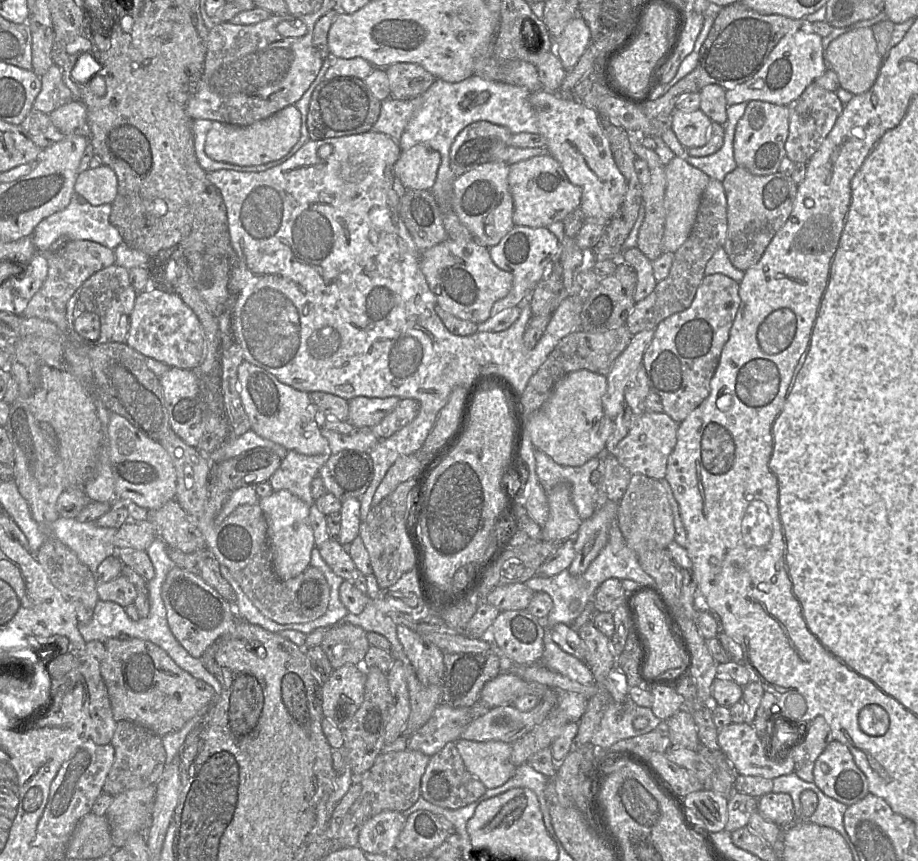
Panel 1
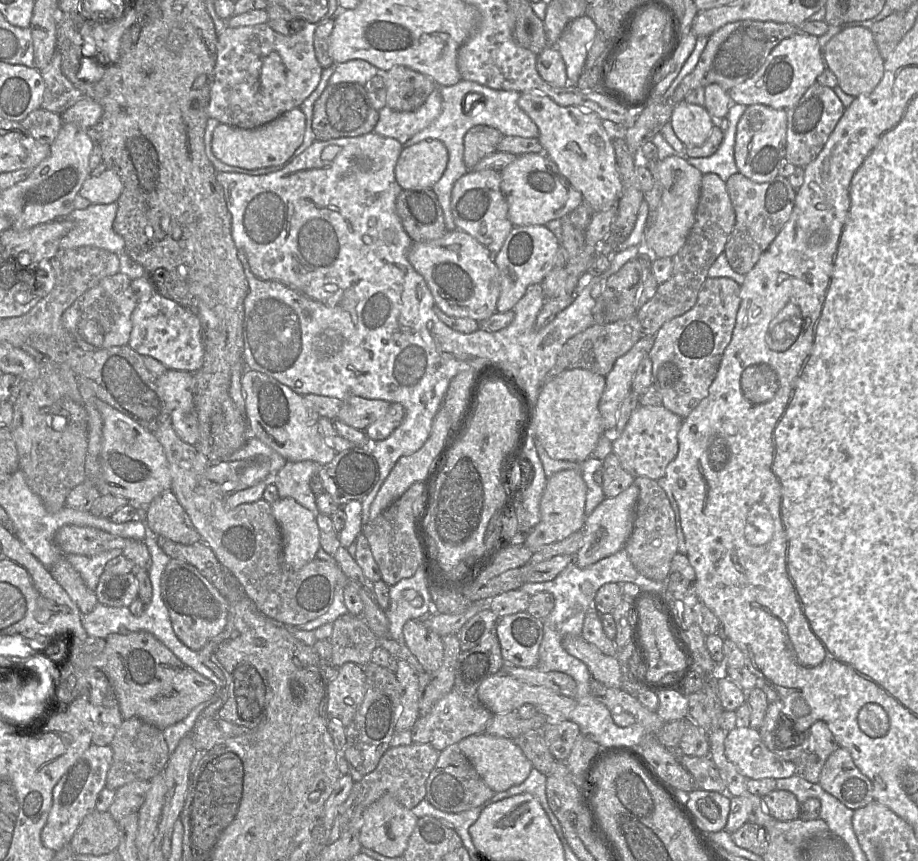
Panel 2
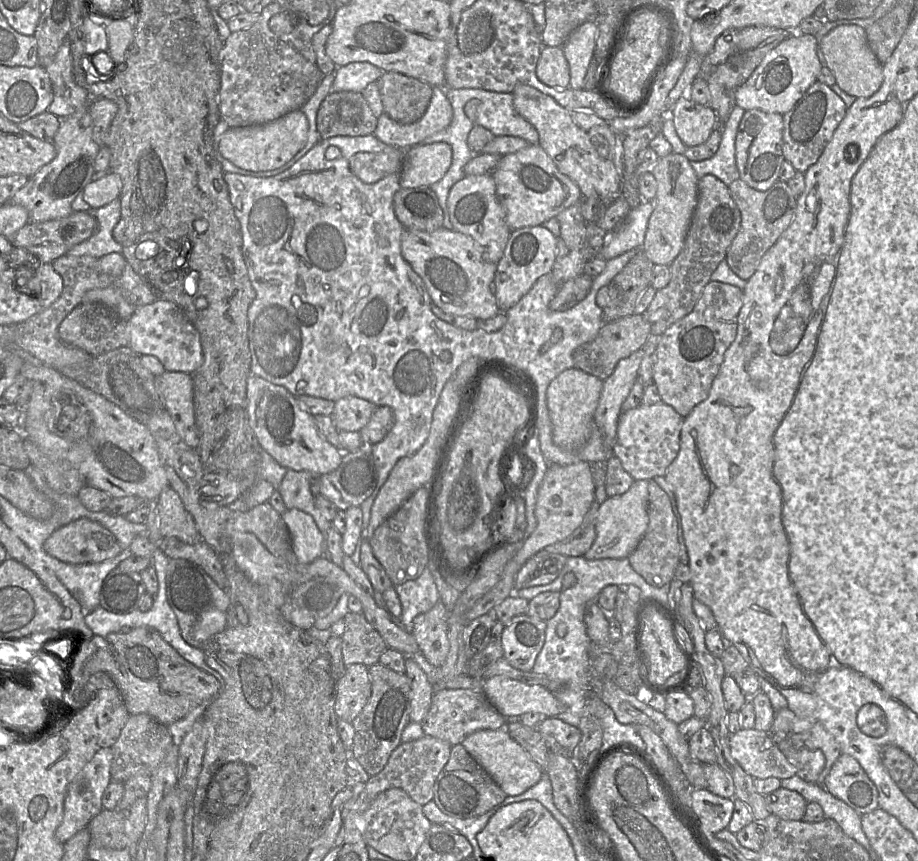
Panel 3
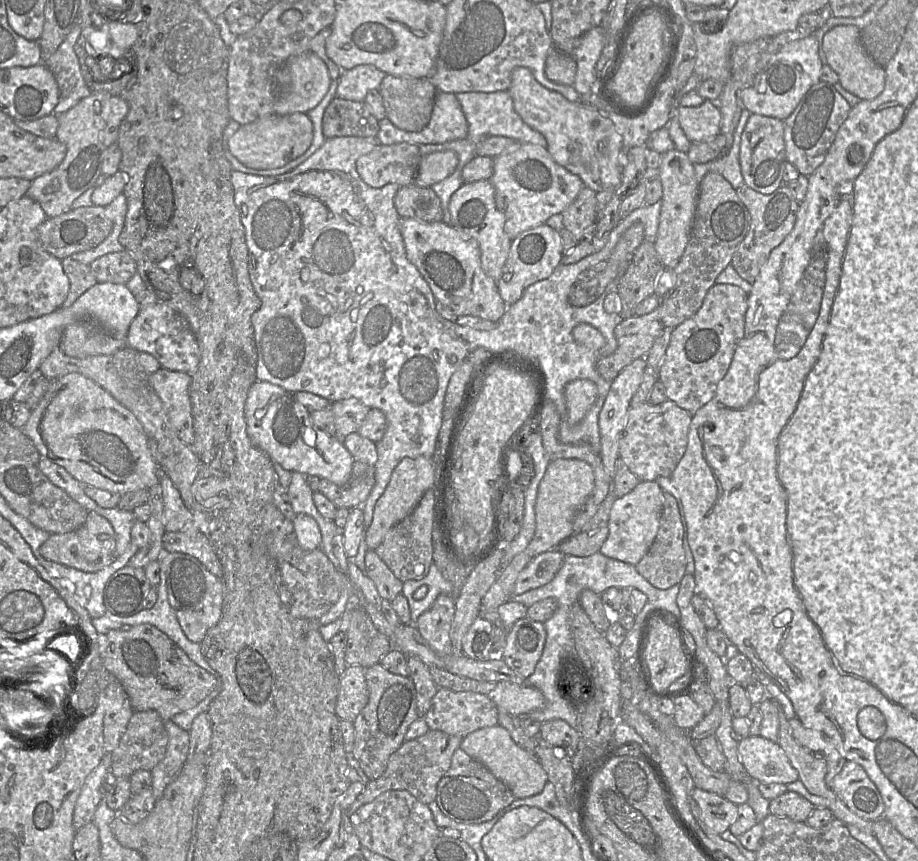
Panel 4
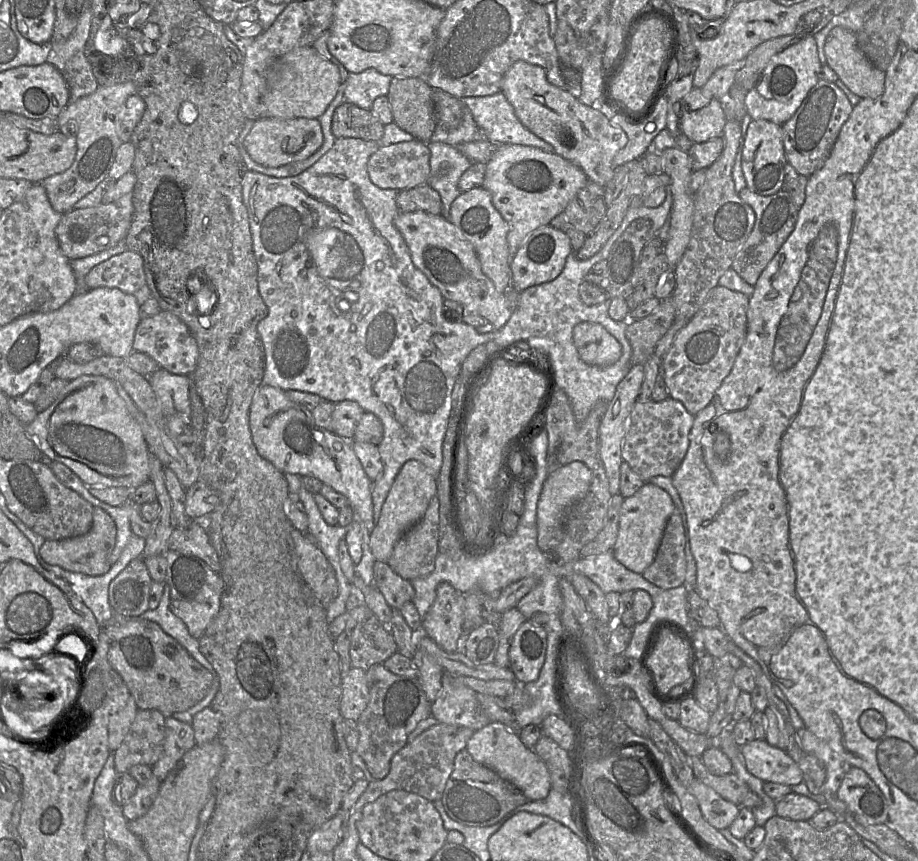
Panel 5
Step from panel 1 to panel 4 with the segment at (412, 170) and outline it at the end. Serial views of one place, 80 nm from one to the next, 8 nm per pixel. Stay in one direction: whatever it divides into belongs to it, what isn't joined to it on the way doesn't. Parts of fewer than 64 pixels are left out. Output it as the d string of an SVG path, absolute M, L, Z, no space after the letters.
M435 151L422 156L414 184L420 187L431 187L451 175L458 164L455 152Z

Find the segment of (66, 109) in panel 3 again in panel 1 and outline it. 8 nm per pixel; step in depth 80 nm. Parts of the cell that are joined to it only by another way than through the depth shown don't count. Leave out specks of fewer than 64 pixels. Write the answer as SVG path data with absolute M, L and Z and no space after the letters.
M54 63L40 78L41 90L34 100L32 109L49 114L74 100L70 89L63 82L59 67Z

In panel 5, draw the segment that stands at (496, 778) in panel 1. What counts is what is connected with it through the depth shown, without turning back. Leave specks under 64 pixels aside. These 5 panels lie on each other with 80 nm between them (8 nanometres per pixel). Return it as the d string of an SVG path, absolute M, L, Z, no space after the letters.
M490 722L475 731L467 742L465 750L479 764L494 771L502 779L513 784L529 801L545 799L551 788L551 781L545 763L533 749L527 748L517 733L511 732L499 722Z

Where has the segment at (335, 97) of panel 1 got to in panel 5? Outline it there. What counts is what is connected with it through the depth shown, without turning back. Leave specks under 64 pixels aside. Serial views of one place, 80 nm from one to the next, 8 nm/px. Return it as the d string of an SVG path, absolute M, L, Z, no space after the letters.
M343 102L335 109L331 128L335 138L359 138L380 142L384 126L370 110Z

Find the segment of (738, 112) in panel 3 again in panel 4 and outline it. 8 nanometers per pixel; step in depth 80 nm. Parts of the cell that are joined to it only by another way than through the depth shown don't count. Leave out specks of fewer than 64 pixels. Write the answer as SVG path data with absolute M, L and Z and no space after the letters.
M742 109L733 133L732 144L724 153L710 162L693 165L695 178L698 183L701 182L707 173L716 172L721 174L735 190L745 184L741 173L739 151L741 135L751 114L747 109Z

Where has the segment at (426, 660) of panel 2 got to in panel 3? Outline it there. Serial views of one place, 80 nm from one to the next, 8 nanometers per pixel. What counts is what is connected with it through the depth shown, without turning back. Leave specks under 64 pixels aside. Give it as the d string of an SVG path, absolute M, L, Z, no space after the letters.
M438 601L435 606L413 619L411 633L419 646L419 651L434 666L440 667L449 651L448 620L450 611Z

